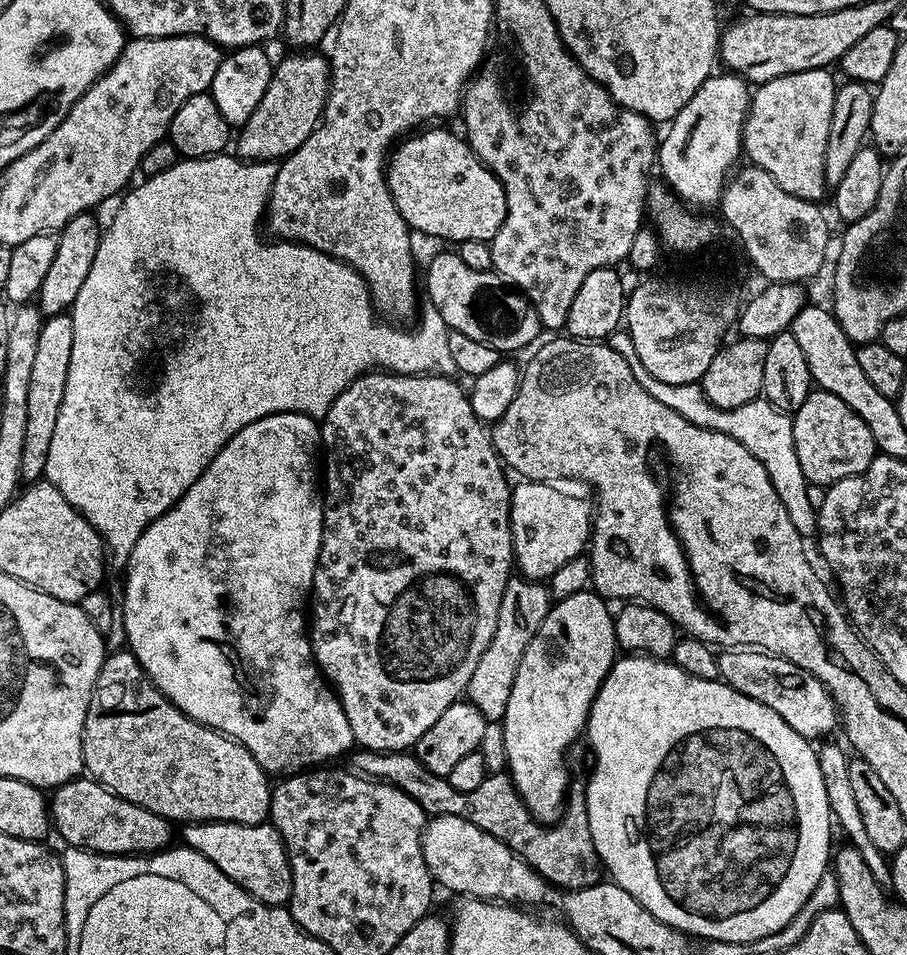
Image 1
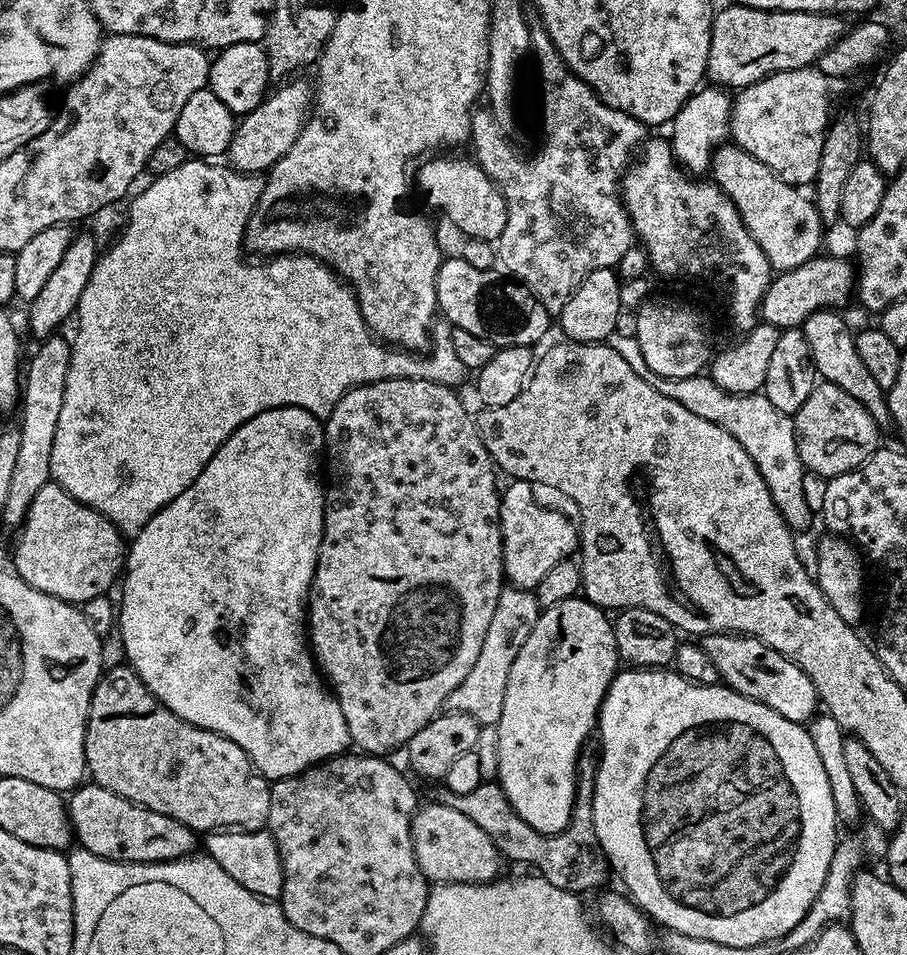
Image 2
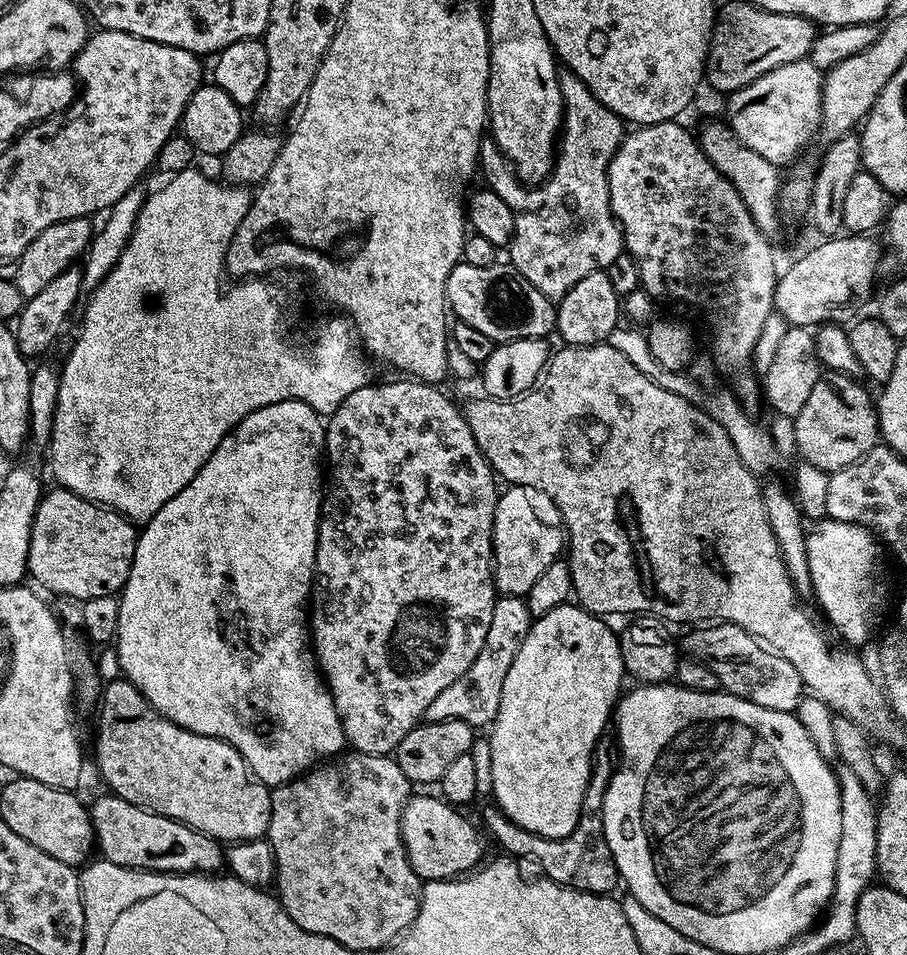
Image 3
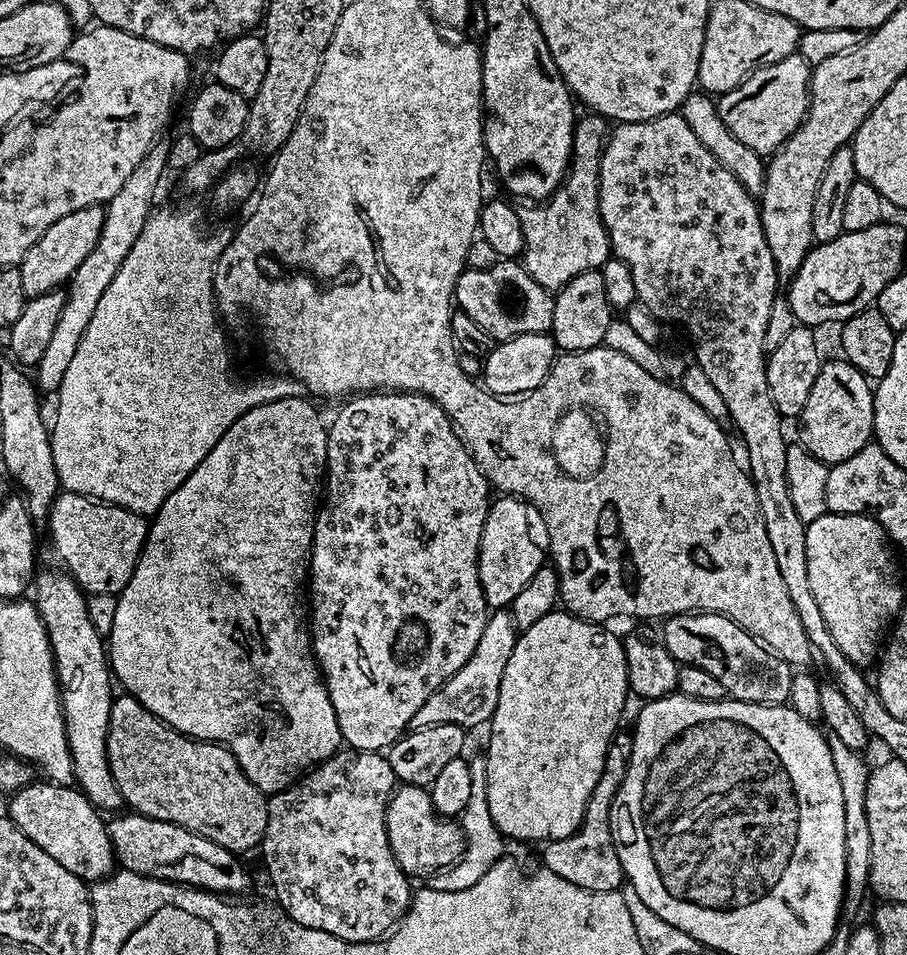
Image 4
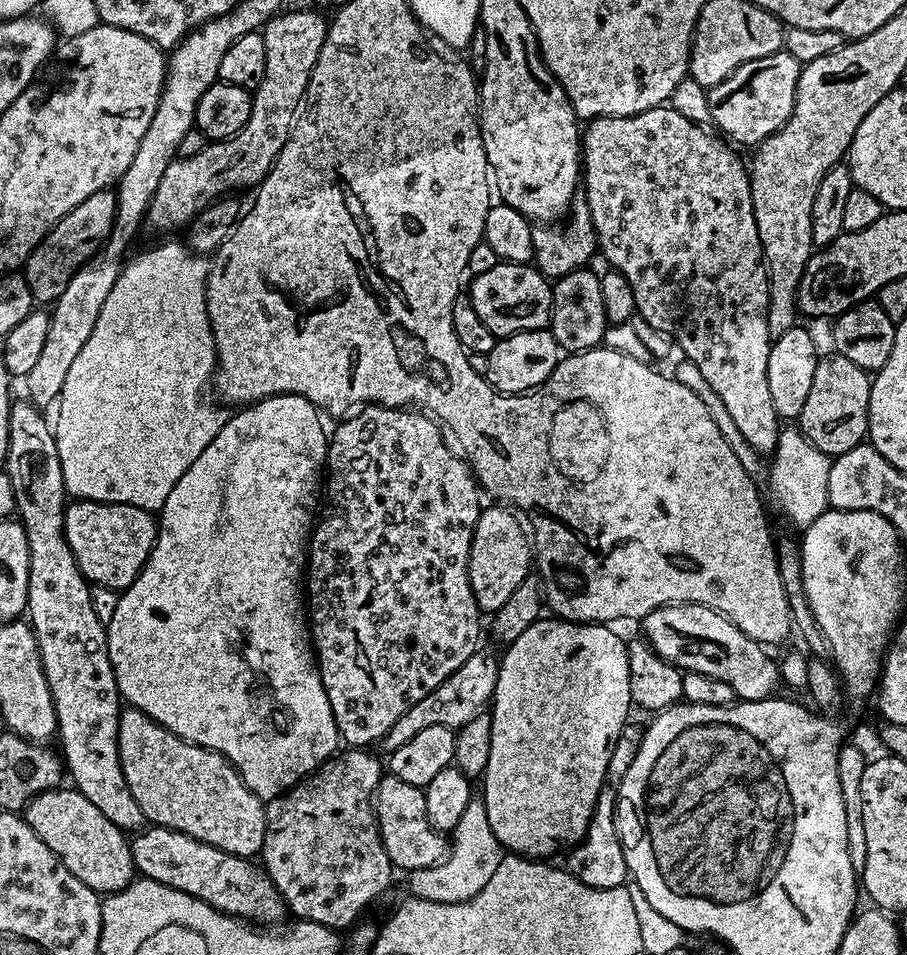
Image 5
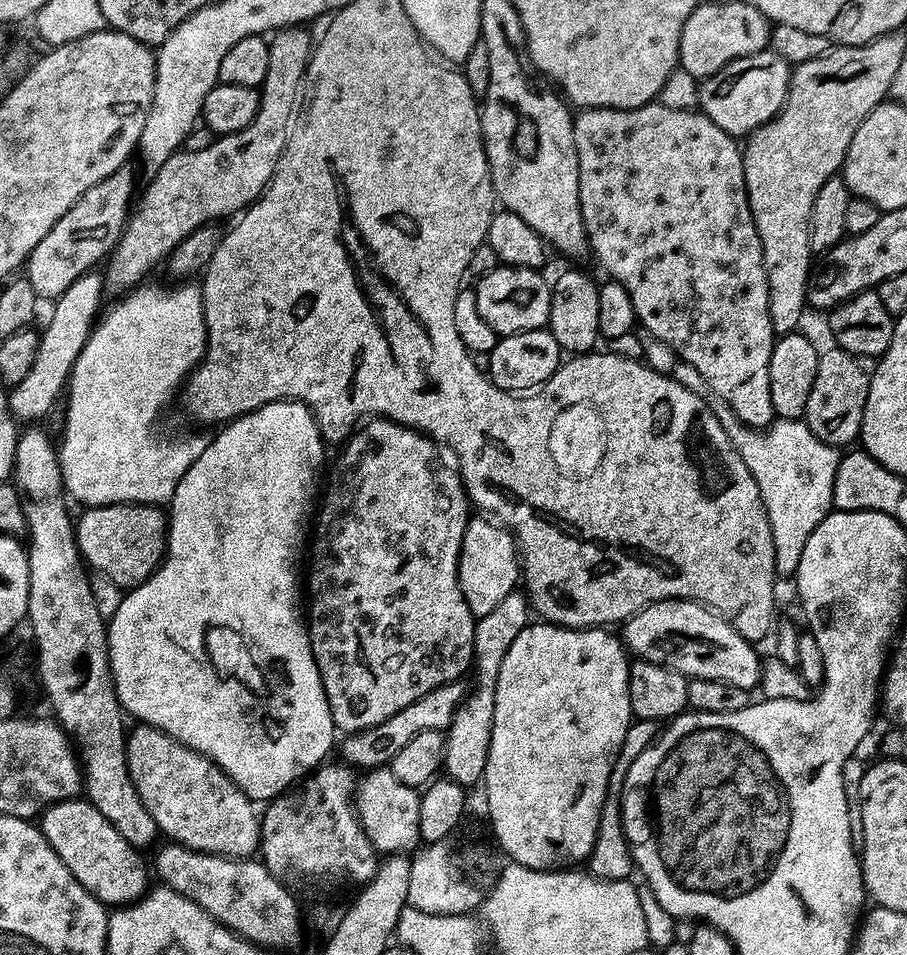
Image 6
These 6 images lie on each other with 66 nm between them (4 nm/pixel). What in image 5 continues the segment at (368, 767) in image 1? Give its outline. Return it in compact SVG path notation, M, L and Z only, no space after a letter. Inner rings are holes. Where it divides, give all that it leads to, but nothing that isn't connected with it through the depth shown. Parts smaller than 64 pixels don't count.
M626 726L614 746L614 754L610 754L610 766L606 770L606 778L602 790L598 794L596 803L597 812L592 815L590 826L586 834L567 853L568 864L566 870L578 882L582 882L591 888L610 890L619 888L629 879L628 867L626 866L626 854L622 850L622 842L618 838L618 826L616 825L616 795L622 786L622 778L626 778L626 770L634 758L636 748L640 744L641 733L635 732L632 726Z

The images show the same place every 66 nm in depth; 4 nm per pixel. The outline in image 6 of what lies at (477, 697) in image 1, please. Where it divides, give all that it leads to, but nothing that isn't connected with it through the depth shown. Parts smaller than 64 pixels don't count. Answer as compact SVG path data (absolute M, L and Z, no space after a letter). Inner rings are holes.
M453 682L438 686L434 690L430 690L430 694L422 694L422 698L418 698L418 702L410 702L410 706L398 710L398 714L390 714L390 718L386 718L386 722L378 722L378 726L370 726L361 732L347 733L343 737L344 741L341 739L338 744L338 752L340 748L341 754L344 755L341 756L343 763L355 766L360 770L383 768L391 765L394 754L398 754L398 750L406 747L415 736L422 734L422 730L444 732L454 718L458 706L464 701L466 688L465 685L464 688L462 685L463 683Z

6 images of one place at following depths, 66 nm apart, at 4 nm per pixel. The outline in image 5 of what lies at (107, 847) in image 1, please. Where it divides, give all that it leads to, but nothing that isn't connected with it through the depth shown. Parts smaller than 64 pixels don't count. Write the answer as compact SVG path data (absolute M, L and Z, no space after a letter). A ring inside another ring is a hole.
M148 826L137 831L131 837L130 845L136 871L145 880L165 884L214 906L228 916L255 922L260 926L279 925L283 921L280 919L286 916L284 899L272 885L272 879L263 867L256 865L255 868L251 859L226 854L186 834L159 826Z

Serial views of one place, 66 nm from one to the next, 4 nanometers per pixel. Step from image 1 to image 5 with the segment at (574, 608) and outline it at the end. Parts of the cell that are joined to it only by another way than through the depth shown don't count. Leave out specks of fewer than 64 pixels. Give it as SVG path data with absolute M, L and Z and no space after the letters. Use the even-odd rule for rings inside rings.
M541 618L535 620L530 630L518 634L513 644L503 649L496 669L496 689L492 695L490 715L492 717L492 737L490 738L490 758L486 762L486 770L482 777L484 793L482 799L489 818L494 837L509 853L525 858L552 858L555 852L563 853L579 844L580 839L592 821L592 815L597 812L598 794L604 785L606 770L610 766L610 754L614 754L614 746L629 723L628 711L633 711L634 705L630 698L630 666L628 665L628 646L625 637L611 632L608 624L577 624L571 620L559 618Z

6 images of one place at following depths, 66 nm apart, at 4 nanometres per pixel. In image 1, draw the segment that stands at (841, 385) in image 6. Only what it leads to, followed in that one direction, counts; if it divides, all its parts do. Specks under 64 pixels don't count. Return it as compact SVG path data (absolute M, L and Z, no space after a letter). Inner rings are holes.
M819 390L809 392L806 402L802 402L791 419L794 450L809 485L827 486L842 478L860 476L878 454L870 426L834 394Z

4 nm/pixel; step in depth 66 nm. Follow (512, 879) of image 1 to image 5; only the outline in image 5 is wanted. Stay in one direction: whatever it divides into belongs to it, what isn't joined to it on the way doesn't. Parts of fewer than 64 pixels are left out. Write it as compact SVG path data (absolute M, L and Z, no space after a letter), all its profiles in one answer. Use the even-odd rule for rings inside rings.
M385 775L376 787L374 807L384 849L397 869L405 868L404 872L409 874L419 868L434 867L445 859L450 844L441 833L434 830L434 826L430 826L430 818L426 818L423 788L410 786L410 782L402 782L402 778Z

